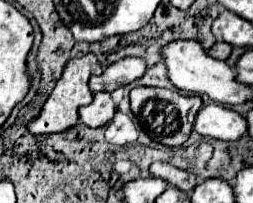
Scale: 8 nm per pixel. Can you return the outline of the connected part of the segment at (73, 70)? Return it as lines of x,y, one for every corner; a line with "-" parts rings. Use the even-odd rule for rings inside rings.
86,54
82,58
70,60
64,74
62,74
62,78
56,82
54,92
46,100
46,104
42,108
42,114
38,118
34,118
34,122
30,122
30,126
28,126
30,134
34,134
34,136
60,134
60,132
66,132
68,128
76,126
78,124
78,108
90,104
92,98
94,98
90,88
88,88
88,80
90,80
90,76
102,74
102,72
104,70
102,70
102,66
100,66
100,62
98,62
98,58
94,54

